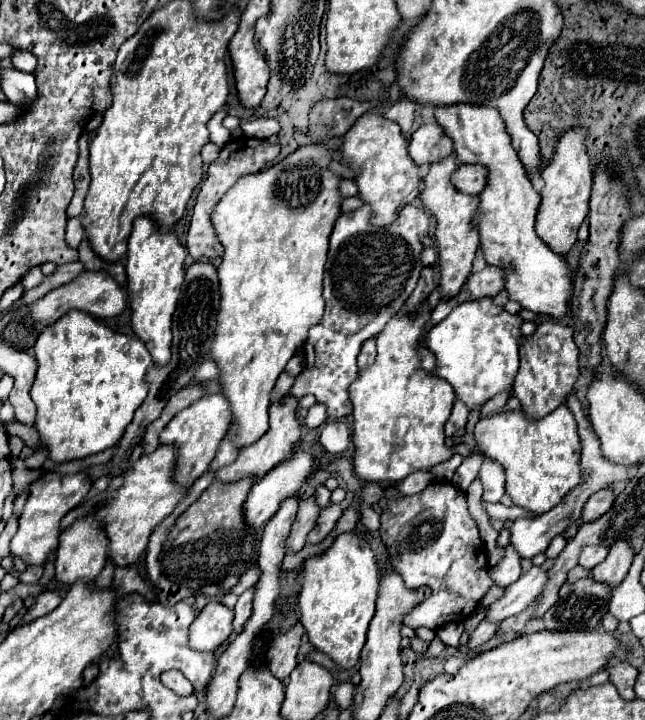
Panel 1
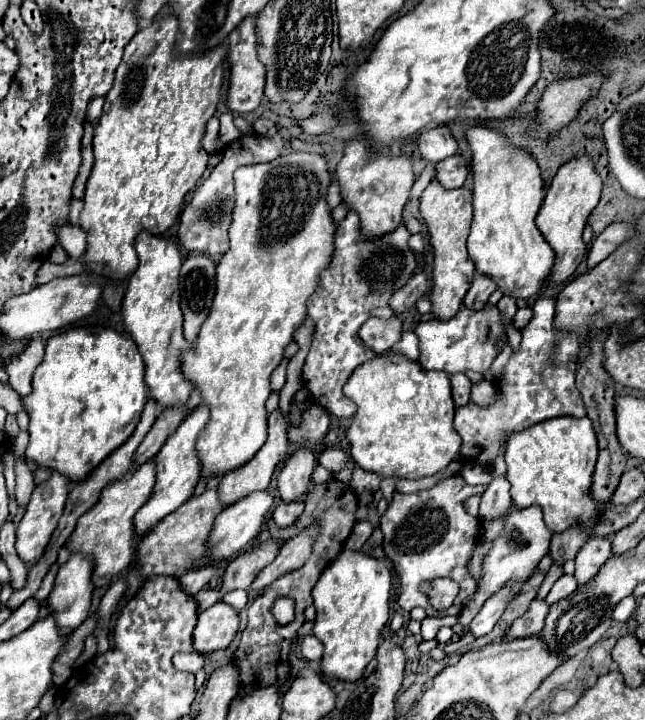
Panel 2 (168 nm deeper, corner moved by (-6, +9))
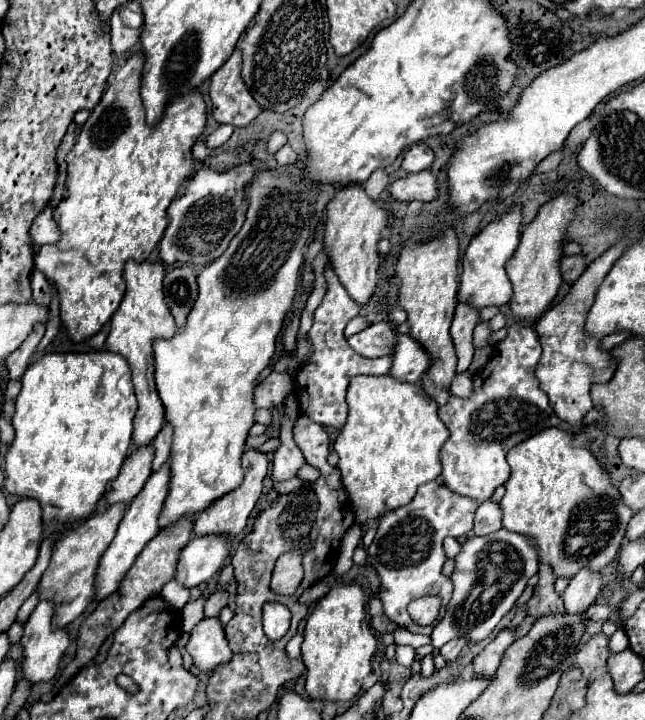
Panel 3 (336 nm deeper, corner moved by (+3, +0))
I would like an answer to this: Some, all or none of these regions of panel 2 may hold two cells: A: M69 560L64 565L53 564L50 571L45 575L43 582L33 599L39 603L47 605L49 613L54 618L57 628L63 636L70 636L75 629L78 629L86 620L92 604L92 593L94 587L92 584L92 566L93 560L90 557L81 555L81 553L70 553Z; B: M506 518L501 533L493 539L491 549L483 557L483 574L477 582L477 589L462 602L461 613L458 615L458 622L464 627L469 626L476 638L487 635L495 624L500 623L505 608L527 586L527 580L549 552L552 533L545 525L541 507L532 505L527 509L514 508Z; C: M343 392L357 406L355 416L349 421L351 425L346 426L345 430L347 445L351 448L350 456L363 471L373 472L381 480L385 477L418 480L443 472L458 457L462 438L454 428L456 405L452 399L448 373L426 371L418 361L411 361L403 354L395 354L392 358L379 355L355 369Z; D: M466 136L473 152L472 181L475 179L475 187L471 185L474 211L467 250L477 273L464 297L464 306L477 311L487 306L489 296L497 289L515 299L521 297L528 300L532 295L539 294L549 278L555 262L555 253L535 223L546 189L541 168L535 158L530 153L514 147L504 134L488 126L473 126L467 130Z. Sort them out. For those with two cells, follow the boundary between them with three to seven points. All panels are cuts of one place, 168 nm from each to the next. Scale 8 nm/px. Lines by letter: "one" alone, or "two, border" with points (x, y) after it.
A: two, border (58, 567), (52, 585), (45, 603)
B: two, border (516, 594), (507, 586), (500, 588), (482, 605), (468, 623), (469, 625)
C: one
D: two, border (477, 273), (488, 276), (498, 288)

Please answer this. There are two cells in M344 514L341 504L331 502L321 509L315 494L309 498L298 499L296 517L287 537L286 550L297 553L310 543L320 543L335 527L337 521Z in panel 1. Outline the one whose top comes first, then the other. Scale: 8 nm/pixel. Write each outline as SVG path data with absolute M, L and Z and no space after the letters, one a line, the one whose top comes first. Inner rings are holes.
M315 494L305 500L298 499L295 521L286 541L287 551L297 553L304 548L307 536L315 527L320 513L321 506L317 503Z
M331 502L326 508L321 509L315 527L307 536L306 543L314 545L324 540L343 514L343 508L339 503Z

